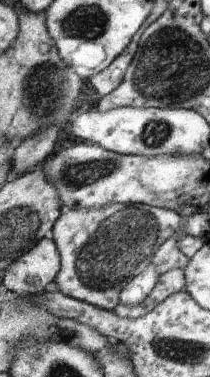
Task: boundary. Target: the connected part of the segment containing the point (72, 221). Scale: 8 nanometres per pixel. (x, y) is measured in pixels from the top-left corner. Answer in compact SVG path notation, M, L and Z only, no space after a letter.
M107 204L101 208L71 208L63 211L55 223L53 239L62 256L62 269L55 280L58 290L71 298L113 312L120 305L120 294L154 260L157 251L173 236L183 232L185 218L170 208L147 204Z

